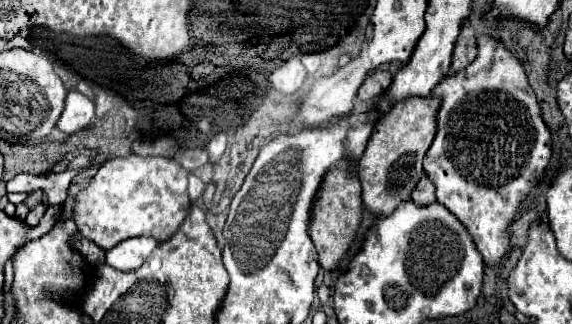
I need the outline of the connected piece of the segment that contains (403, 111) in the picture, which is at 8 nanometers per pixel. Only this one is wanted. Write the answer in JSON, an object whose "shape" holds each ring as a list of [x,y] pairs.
{"shape":[[[409,97],[377,121],[369,145],[357,165],[357,175],[363,187],[363,205],[375,217],[387,217],[403,201],[411,199],[415,185],[423,177],[423,157],[435,137],[437,109],[439,101],[435,101],[435,97]]]}

